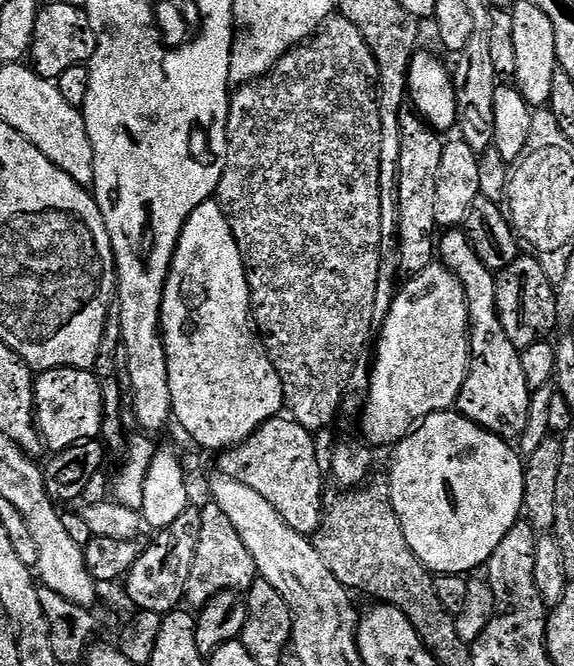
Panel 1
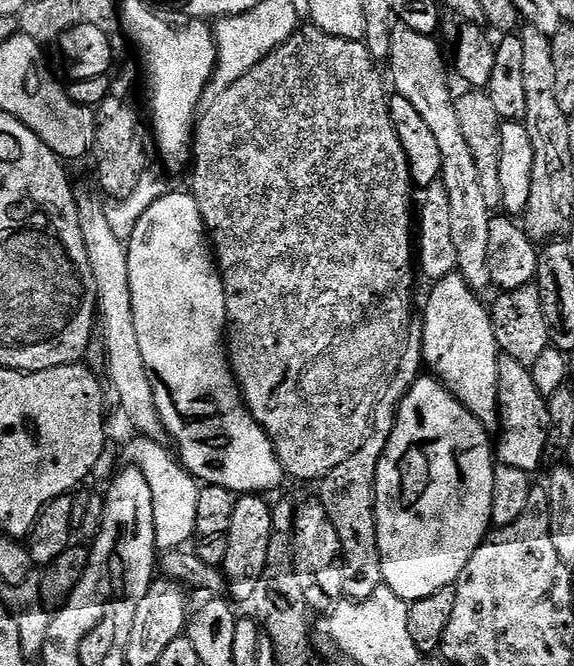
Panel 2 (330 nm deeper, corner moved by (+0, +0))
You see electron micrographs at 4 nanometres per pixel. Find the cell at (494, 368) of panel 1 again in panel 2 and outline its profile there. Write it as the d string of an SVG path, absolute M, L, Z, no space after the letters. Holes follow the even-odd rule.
M500 356L498 362L498 402L500 403L500 441L494 444L494 456L506 466L514 466L514 470L522 470L535 474L540 463L545 463L548 446L548 401L538 394L538 386L534 386L529 365L519 364L514 358Z

